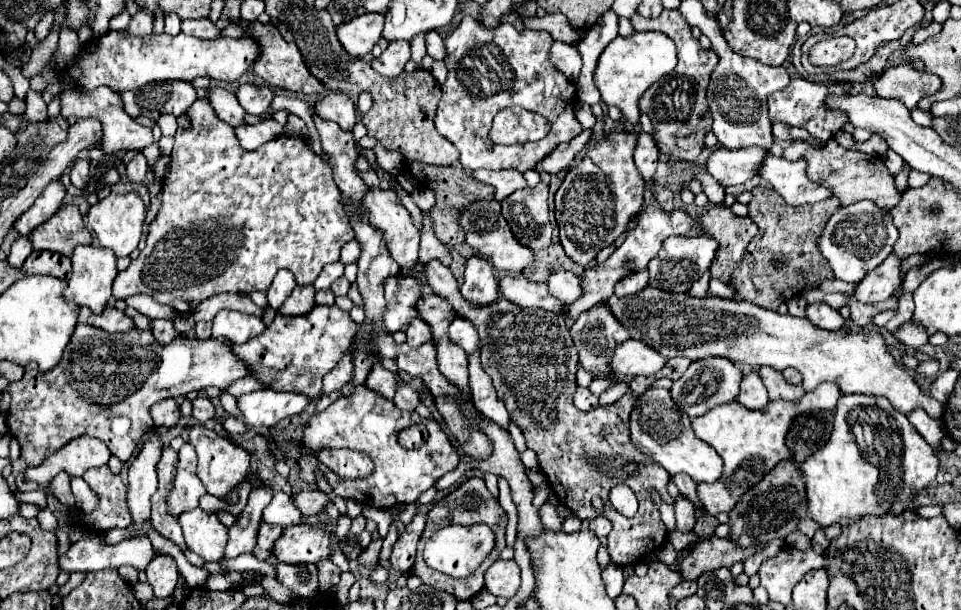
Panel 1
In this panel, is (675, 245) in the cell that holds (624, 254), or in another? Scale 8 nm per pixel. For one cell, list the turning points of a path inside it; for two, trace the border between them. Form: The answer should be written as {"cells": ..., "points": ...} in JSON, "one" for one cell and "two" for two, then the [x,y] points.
{"cells":"two","points":[[647,268],[648,264],[654,258],[656,258],[657,253],[660,252],[662,242],[666,238],[677,235],[697,235],[699,233]]}

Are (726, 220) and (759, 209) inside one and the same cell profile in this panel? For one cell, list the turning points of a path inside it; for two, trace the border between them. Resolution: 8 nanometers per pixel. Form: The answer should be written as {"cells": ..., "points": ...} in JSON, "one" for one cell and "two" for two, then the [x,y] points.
{"cells":"two","points":[[728,283],[729,277],[744,259],[748,244],[754,239],[759,230],[758,225],[748,216]]}

